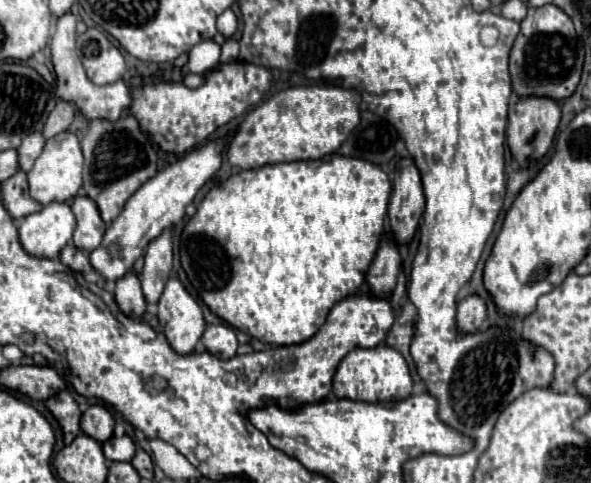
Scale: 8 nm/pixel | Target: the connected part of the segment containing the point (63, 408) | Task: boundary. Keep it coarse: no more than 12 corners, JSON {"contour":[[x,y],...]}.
{"contour":[[68,391],[46,399],[60,423],[64,443],[80,433],[82,415]]}

